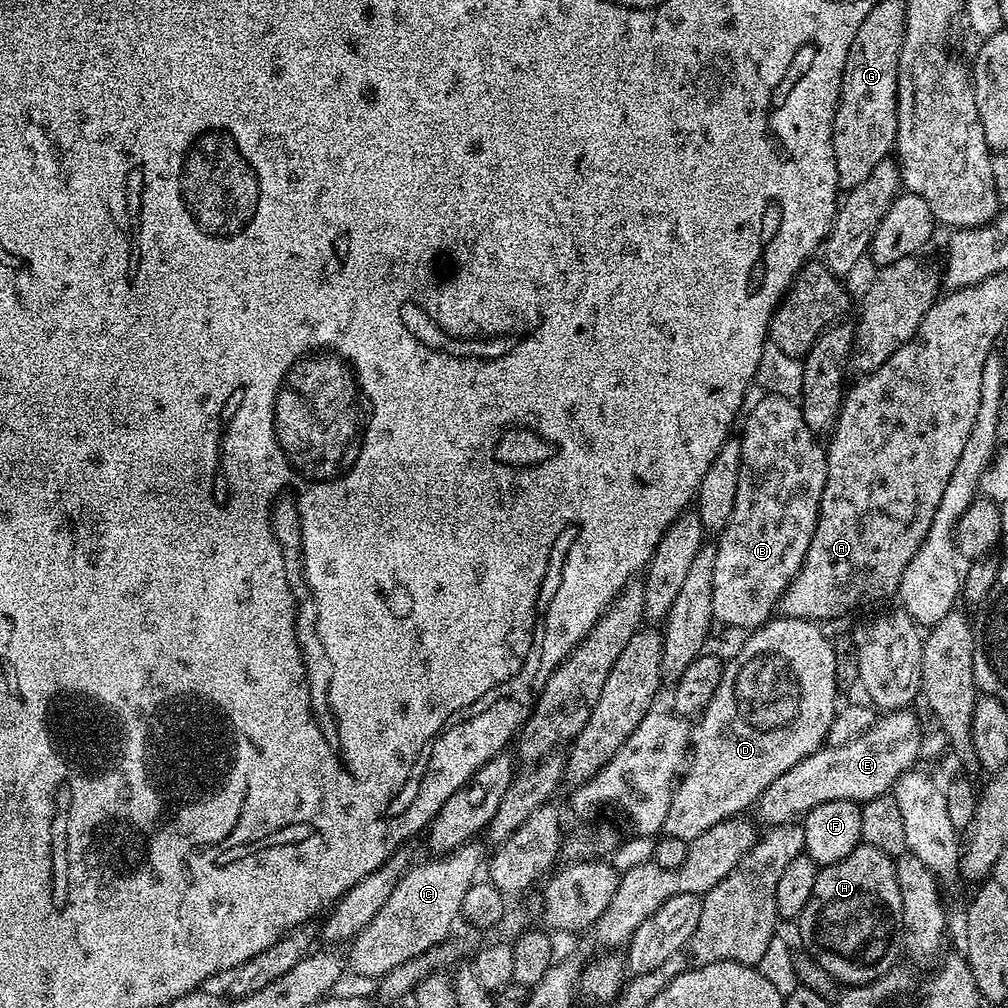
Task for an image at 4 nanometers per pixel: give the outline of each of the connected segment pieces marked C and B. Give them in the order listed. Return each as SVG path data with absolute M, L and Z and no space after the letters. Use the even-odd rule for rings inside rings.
M469 842L456 848L447 854L437 855L435 858L428 858L425 864L413 863L402 878L398 878L398 886L386 898L386 903L374 918L370 918L368 927L363 928L356 939L351 941L348 956L352 959L352 968L360 976L374 976L381 978L391 971L393 967L402 966L412 958L418 958L423 951L436 946L443 940L453 935L456 920L461 919L462 898L470 890L472 884L478 880L476 871L481 871L482 861L485 859L484 852L479 848L479 843Z
M761 395L761 400L747 409L744 420L744 433L738 436L740 445L742 446L742 467L738 474L738 498L734 498L734 514L730 514L730 522L719 533L718 539L715 541L716 557L714 558L714 602L712 603L712 618L717 625L729 624L732 628L748 628L747 630L755 630L767 624L773 619L774 613L777 611L778 605L784 591L790 586L790 582L798 574L798 570L802 566L802 562L806 558L806 550L810 550L810 542L814 538L814 530L818 526L818 510L822 502L822 490L826 486L826 470L828 469L828 453L823 443L819 444L817 433L810 430L810 426L806 426L806 418L802 418L802 410L799 403L795 399L786 397L778 397L773 395Z

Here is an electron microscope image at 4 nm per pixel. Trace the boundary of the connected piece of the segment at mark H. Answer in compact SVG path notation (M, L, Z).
M860 843L850 850L842 862L825 864L817 871L814 894L798 917L800 940L803 951L836 979L837 985L865 984L882 978L891 968L897 967L896 955L902 952L902 894L898 890L896 865L893 857L886 855L878 846Z

